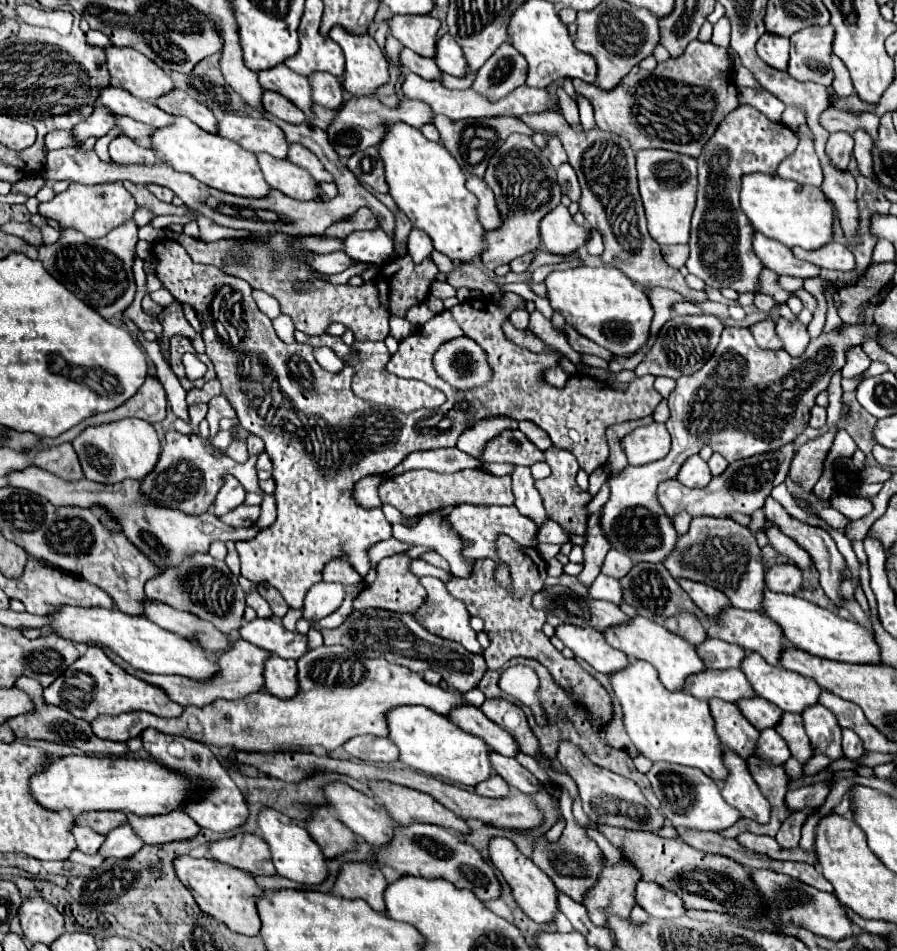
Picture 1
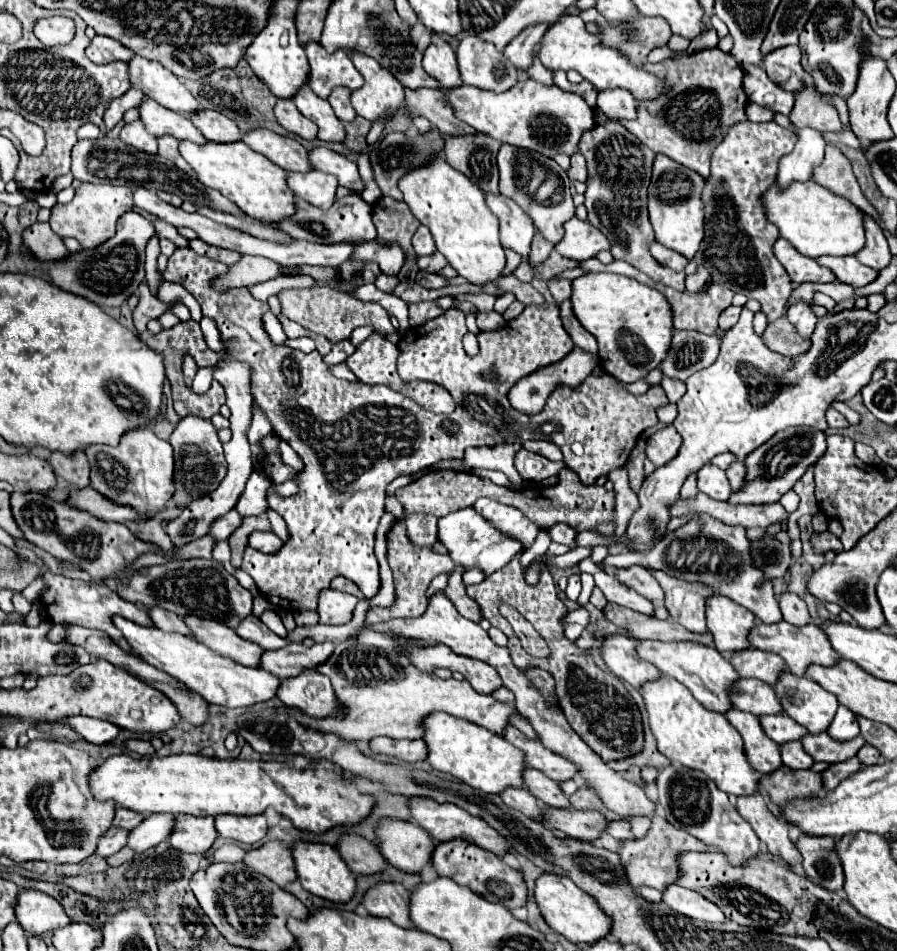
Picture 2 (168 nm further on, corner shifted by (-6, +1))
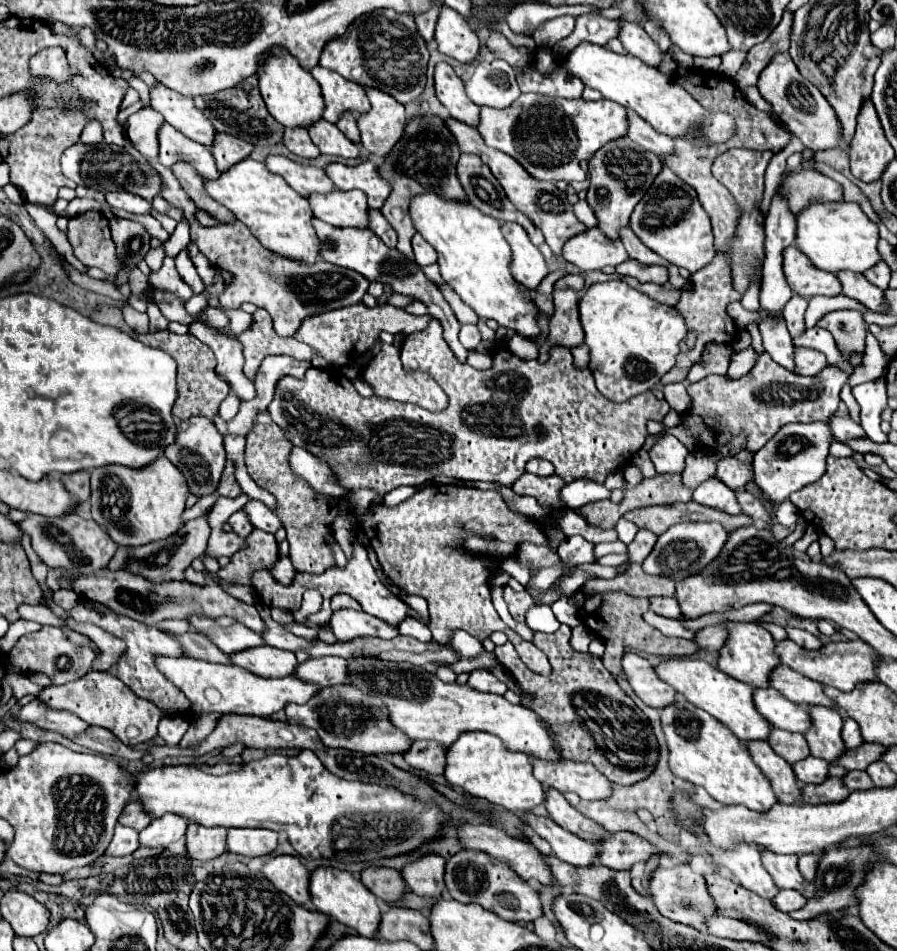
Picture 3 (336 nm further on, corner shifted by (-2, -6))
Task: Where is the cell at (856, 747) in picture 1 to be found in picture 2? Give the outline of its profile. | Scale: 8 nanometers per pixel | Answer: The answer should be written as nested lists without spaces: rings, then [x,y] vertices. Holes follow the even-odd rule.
[[[866,744],[866,746],[860,748],[858,758],[860,758],[860,762],[862,762],[864,766],[880,764],[880,754],[878,754],[878,750],[874,750],[874,746],[870,746],[870,744]]]

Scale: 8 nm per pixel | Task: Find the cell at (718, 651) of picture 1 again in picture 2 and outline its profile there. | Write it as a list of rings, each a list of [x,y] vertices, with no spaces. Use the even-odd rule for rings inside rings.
[[[756,648],[730,654],[730,664],[738,670],[742,678],[758,678],[768,684],[776,684],[780,674],[786,672],[784,658]]]

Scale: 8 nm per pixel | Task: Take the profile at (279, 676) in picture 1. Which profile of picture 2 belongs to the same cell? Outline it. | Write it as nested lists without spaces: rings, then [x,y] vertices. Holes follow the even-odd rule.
[[[306,670],[296,678],[282,680],[278,698],[288,708],[302,710],[302,714],[312,718],[326,718],[330,714],[338,714],[338,698],[334,698],[330,678],[314,670]]]

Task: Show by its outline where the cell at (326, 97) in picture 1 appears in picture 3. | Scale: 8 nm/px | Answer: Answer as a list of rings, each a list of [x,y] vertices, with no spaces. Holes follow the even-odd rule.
[[[344,111],[336,123],[336,127],[350,139],[350,141],[358,141],[360,139],[360,133],[358,133],[358,127],[356,127],[356,117],[348,111]]]

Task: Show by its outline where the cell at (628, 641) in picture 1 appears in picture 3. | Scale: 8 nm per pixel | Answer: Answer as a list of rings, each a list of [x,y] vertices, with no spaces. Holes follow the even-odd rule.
[[[670,657],[660,659],[660,663],[654,667],[656,675],[672,685],[684,699],[688,699],[692,705],[704,709],[712,717],[716,717],[720,723],[724,723],[738,739],[750,741],[750,739],[766,739],[770,733],[770,723],[756,713],[752,703],[752,687],[744,681],[738,681],[720,669],[712,667],[704,659],[698,657]]]

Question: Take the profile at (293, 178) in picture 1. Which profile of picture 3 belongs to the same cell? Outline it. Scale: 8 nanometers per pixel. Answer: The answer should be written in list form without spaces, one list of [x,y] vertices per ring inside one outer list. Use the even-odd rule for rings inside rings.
[[[362,191],[312,193],[308,203],[316,219],[336,227],[368,227],[368,205]]]

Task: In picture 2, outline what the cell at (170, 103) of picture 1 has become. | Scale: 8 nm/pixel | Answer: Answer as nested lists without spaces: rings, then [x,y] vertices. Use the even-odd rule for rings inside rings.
[[[200,110],[198,114],[190,116],[192,124],[204,134],[206,140],[218,144],[230,144],[242,140],[242,132],[234,120],[228,116],[214,112],[214,110]]]

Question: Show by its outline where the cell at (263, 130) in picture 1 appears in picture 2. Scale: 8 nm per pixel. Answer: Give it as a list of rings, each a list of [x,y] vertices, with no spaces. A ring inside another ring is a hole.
[[[250,130],[248,134],[244,134],[242,142],[246,142],[252,150],[264,154],[268,160],[272,160],[286,172],[304,174],[304,172],[314,170],[308,160],[308,150],[292,138],[278,136],[270,130]]]

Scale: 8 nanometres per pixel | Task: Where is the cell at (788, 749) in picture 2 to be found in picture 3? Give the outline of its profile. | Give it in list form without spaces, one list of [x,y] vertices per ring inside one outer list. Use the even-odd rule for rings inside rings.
[[[808,755],[802,761],[792,763],[792,771],[794,771],[796,779],[802,785],[806,785],[806,783],[818,783],[818,781],[826,779],[828,777],[828,767],[830,765],[826,761],[818,759],[818,757],[812,757],[812,755]]]

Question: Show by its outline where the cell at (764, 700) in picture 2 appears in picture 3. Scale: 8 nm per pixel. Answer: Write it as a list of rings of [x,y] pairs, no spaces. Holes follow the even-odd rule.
[[[772,687],[768,689],[754,689],[754,705],[762,717],[776,729],[804,733],[810,727],[810,715],[802,705],[796,705],[782,697]]]

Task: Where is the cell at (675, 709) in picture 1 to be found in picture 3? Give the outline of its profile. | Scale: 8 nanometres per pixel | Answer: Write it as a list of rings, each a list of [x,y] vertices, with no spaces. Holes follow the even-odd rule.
[[[680,699],[660,709],[660,721],[668,743],[668,765],[676,777],[704,787],[724,805],[746,805],[754,811],[766,811],[776,803],[770,781],[754,765],[746,745],[718,719]]]

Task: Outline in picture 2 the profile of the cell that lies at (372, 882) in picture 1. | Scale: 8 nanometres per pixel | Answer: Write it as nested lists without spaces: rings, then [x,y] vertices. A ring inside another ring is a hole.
[[[376,884],[364,894],[364,906],[376,918],[388,918],[396,926],[414,928],[410,922],[410,892],[402,884]]]

